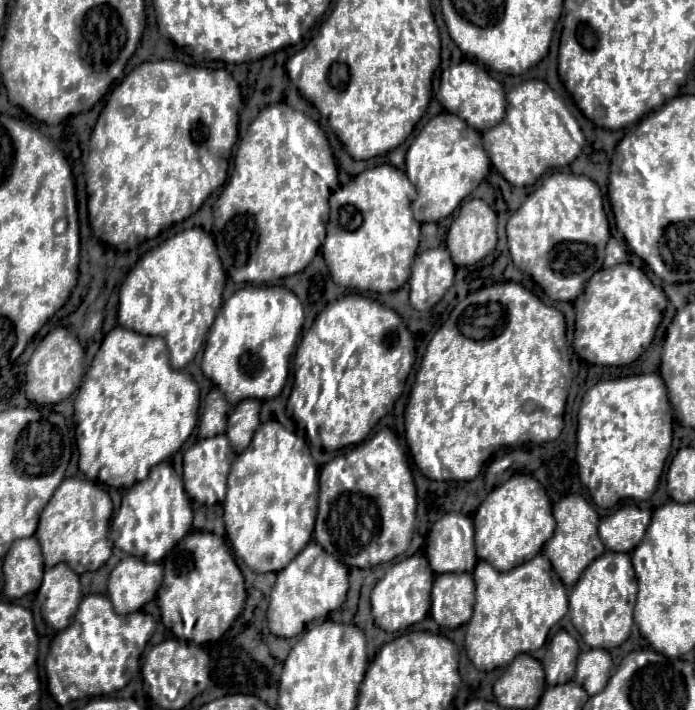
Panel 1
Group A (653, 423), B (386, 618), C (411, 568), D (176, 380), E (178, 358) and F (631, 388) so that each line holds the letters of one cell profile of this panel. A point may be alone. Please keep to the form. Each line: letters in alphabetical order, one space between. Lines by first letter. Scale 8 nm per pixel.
A F
B C
D
E

